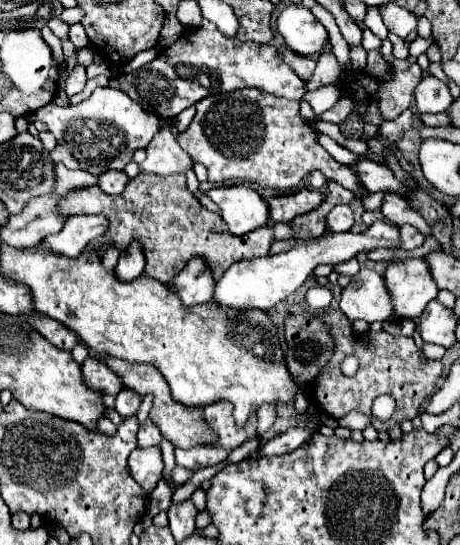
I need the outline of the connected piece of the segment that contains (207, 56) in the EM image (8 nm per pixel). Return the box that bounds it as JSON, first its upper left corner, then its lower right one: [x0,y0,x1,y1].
[110,19,306,121]

